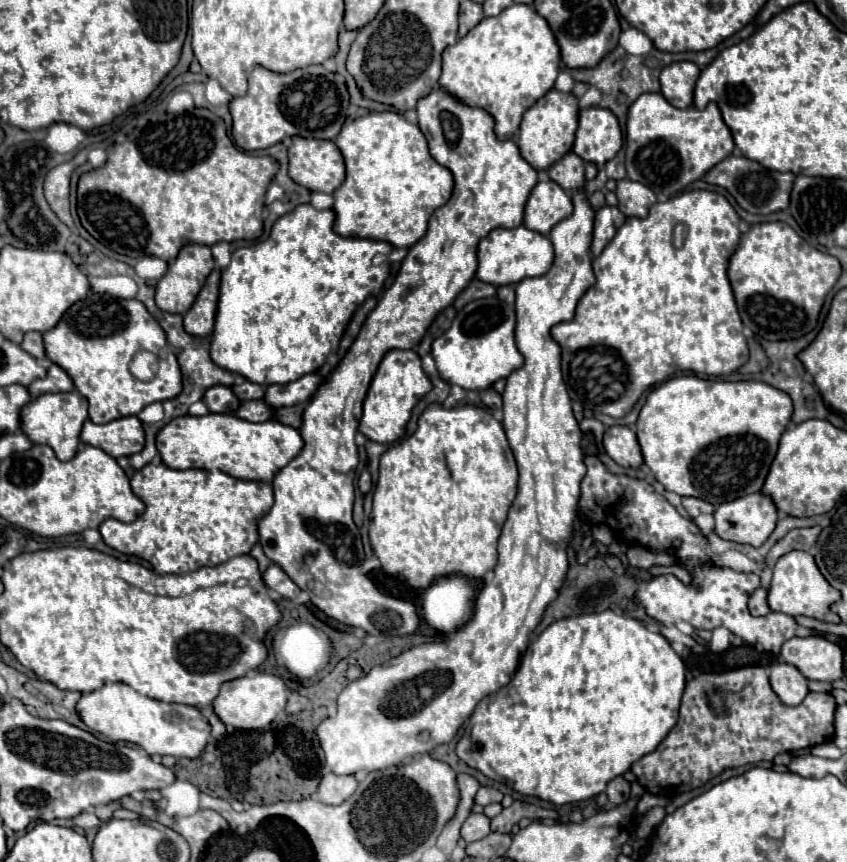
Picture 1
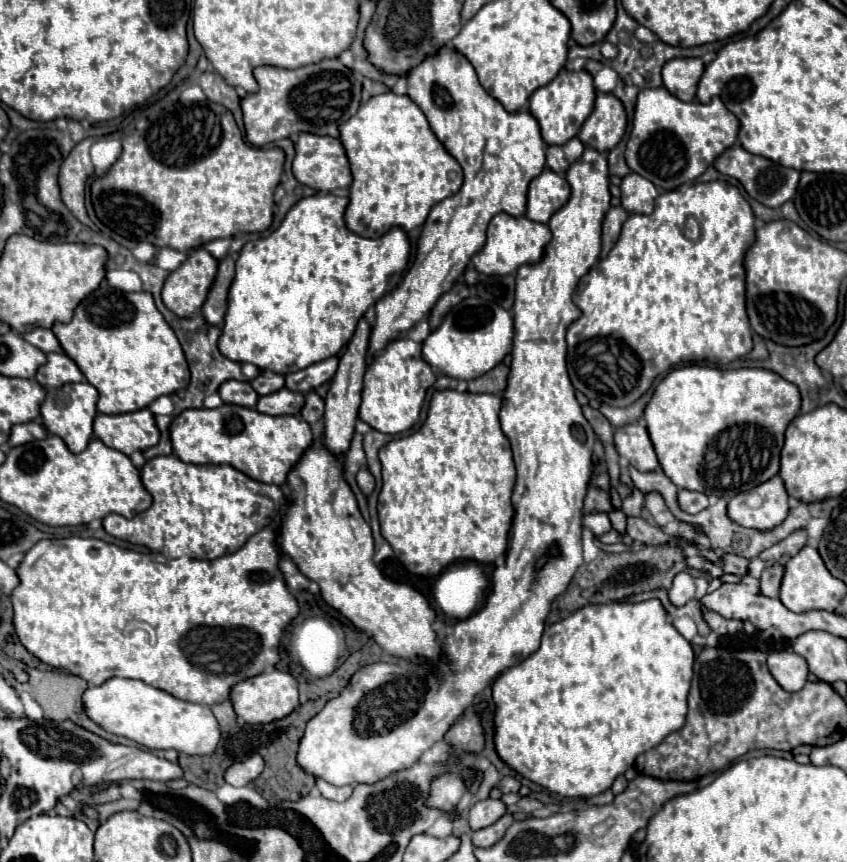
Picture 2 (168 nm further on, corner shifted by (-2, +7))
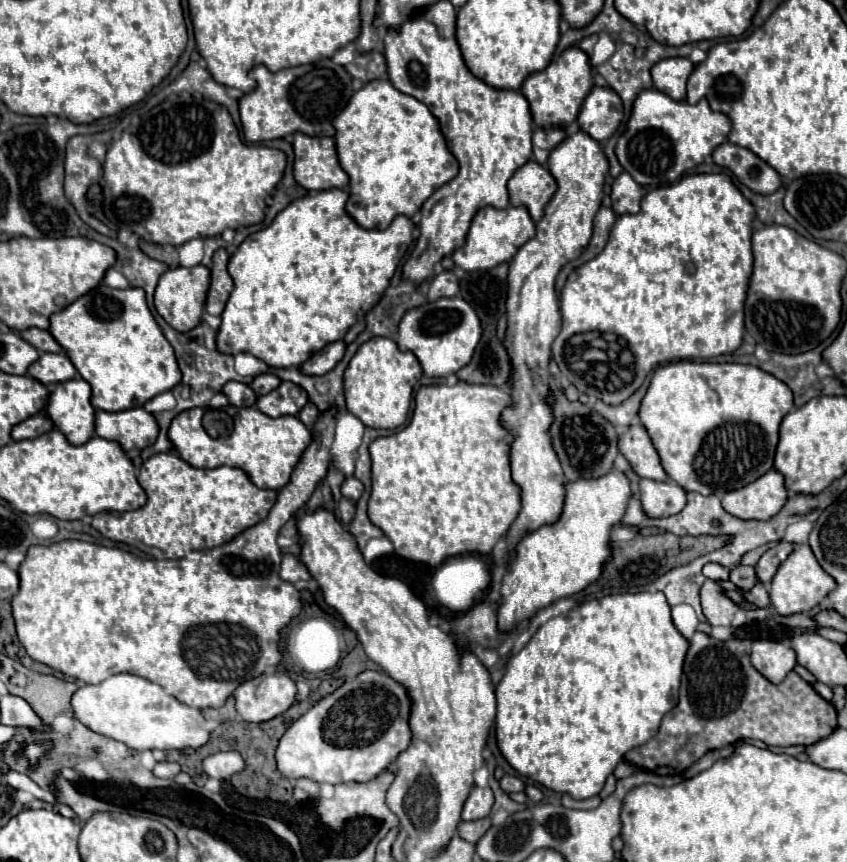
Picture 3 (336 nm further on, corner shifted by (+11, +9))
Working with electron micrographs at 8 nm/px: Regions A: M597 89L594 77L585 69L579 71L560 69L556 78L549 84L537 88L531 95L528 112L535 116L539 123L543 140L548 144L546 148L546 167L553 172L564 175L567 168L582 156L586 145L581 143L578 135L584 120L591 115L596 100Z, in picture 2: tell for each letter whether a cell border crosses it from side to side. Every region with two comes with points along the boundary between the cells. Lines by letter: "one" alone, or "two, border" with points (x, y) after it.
A: two, border (577, 136), (574, 135), (564, 143), (548, 145)

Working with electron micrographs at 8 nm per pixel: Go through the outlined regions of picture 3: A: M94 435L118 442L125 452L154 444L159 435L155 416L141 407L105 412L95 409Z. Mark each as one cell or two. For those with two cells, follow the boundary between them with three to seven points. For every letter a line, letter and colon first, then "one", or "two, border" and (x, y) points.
A: one

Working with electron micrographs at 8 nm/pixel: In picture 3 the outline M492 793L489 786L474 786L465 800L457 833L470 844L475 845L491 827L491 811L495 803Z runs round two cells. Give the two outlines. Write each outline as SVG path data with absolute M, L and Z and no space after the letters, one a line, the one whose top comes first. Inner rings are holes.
M474 786L470 795L465 800L461 813L461 821L474 821L491 816L493 804L495 803L492 793L489 786L484 788Z
M491 816L474 821L461 821L457 827L458 835L475 845L479 838L491 827Z

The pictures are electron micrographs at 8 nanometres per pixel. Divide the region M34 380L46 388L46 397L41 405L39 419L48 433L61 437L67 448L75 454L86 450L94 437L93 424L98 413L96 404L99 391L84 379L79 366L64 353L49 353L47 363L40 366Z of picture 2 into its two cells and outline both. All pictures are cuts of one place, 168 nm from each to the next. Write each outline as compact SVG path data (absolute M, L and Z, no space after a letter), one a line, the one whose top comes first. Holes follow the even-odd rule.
M49 353L47 363L40 366L34 376L43 388L61 388L67 383L84 381L84 376L79 366L64 353Z
M86 380L67 383L61 388L48 388L39 419L50 435L61 437L71 452L79 454L87 449L87 445L94 437L93 424L98 413L96 404L99 395L99 391Z

